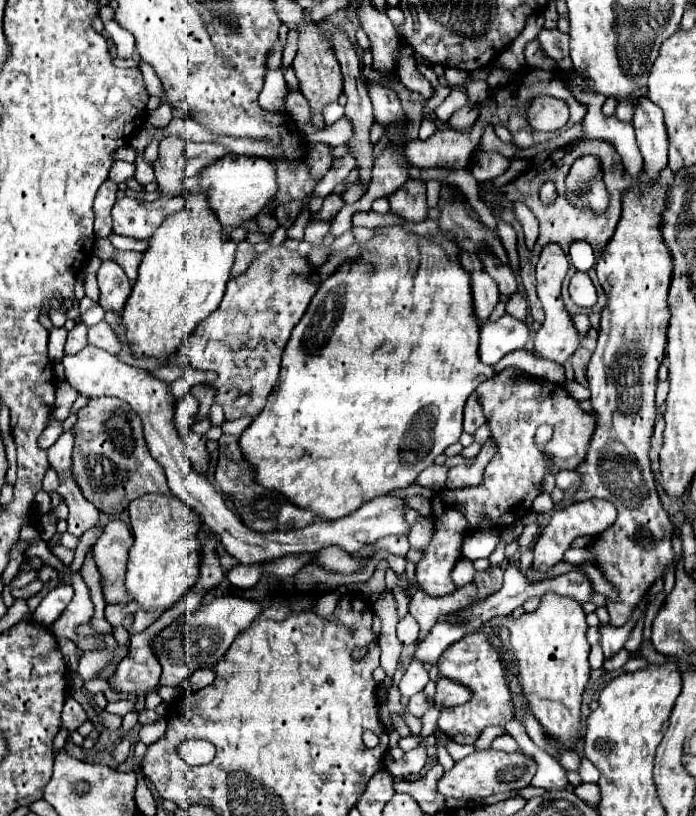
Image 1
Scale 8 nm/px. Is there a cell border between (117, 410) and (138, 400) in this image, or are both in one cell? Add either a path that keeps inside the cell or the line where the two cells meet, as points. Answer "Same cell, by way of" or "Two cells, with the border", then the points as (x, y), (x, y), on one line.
Two cells, with the border (90, 398), (103, 396), (118, 397), (118, 399), (130, 405), (142, 420), (144, 439), (146, 440), (150, 455), (161, 465), (166, 476)

